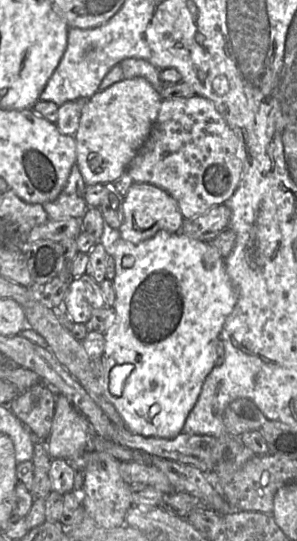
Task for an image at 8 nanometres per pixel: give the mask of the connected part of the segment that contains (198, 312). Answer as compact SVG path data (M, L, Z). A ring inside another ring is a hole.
M106 222L103 234L98 243L102 244L108 255L115 260L115 277L112 280L115 290L115 302L113 305L113 316L104 333L105 345L101 358L103 363L103 376L97 379L100 382L105 397L114 405L129 431L145 437L176 437L183 432L186 419L198 400L203 383L216 366L217 342L221 338L224 324L237 302L235 288L226 272L225 259L207 241L197 240L183 233L169 233L165 230L160 230L153 237L138 244L133 244L123 240L120 237L119 230L109 227ZM127 255L131 255L135 259L135 264L130 268L124 268L122 265L123 257Z

